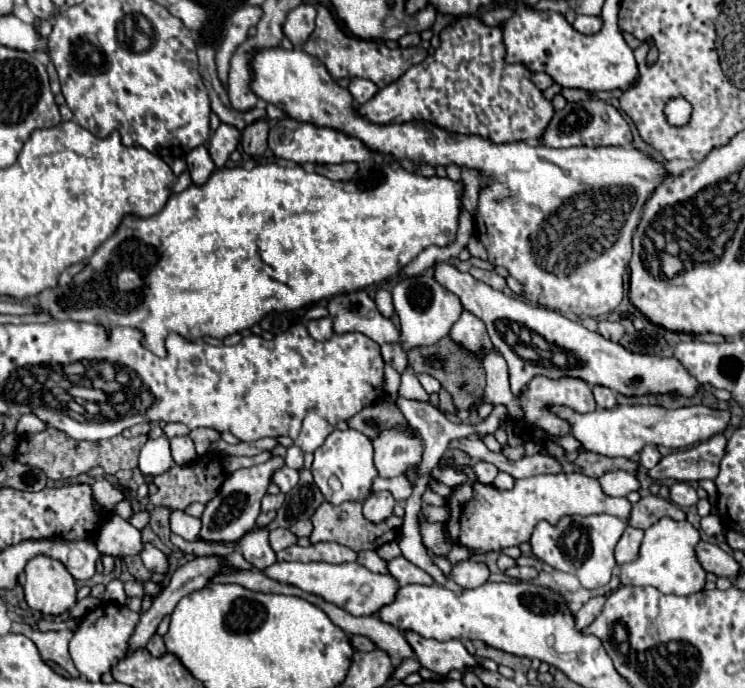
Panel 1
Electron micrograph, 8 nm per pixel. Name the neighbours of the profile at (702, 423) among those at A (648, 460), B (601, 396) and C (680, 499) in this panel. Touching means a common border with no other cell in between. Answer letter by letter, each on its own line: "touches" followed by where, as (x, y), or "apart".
A: touches (645, 446)
B: touches (607, 408)
C: apart

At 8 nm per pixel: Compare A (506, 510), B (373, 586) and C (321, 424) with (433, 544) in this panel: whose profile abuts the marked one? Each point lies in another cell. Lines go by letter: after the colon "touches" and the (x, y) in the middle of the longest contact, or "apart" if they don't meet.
A: touches (447, 536)
B: apart
C: apart

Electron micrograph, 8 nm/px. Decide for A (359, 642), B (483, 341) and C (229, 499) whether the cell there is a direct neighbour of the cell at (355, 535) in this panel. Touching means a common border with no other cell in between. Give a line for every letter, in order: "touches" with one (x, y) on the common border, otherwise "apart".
A: apart
B: apart
C: apart

